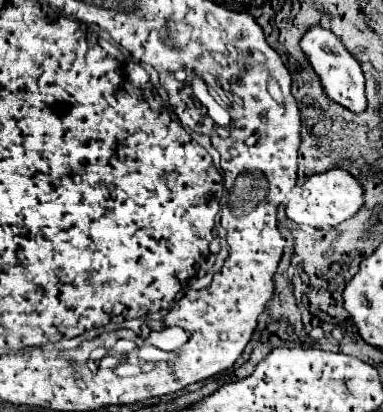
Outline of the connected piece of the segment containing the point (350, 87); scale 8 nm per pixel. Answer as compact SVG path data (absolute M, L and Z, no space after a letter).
M315 26L301 38L301 46L303 46L305 54L309 56L313 70L319 74L323 88L327 90L327 96L331 100L339 102L341 106L353 110L353 112L365 110L365 104L367 104L367 100L365 100L365 78L363 78L363 72L359 68L357 60L347 52L343 42L335 34L331 34L329 30Z

